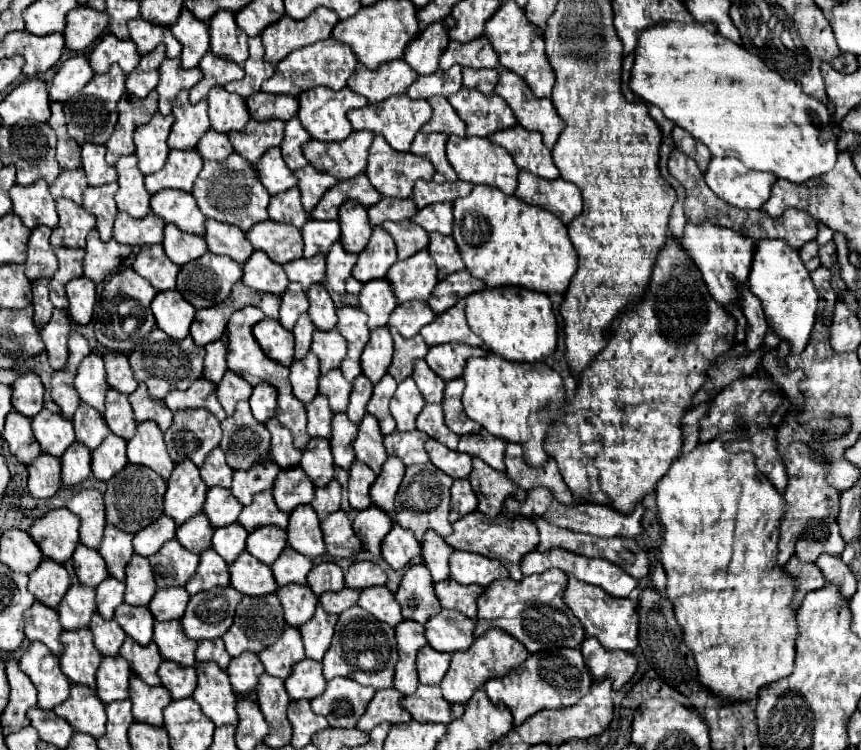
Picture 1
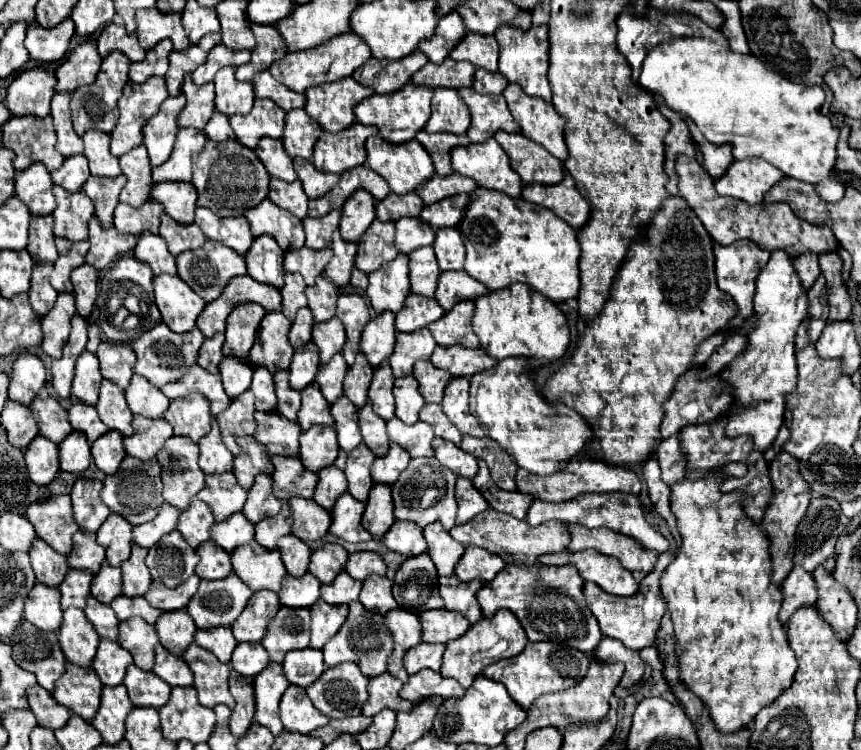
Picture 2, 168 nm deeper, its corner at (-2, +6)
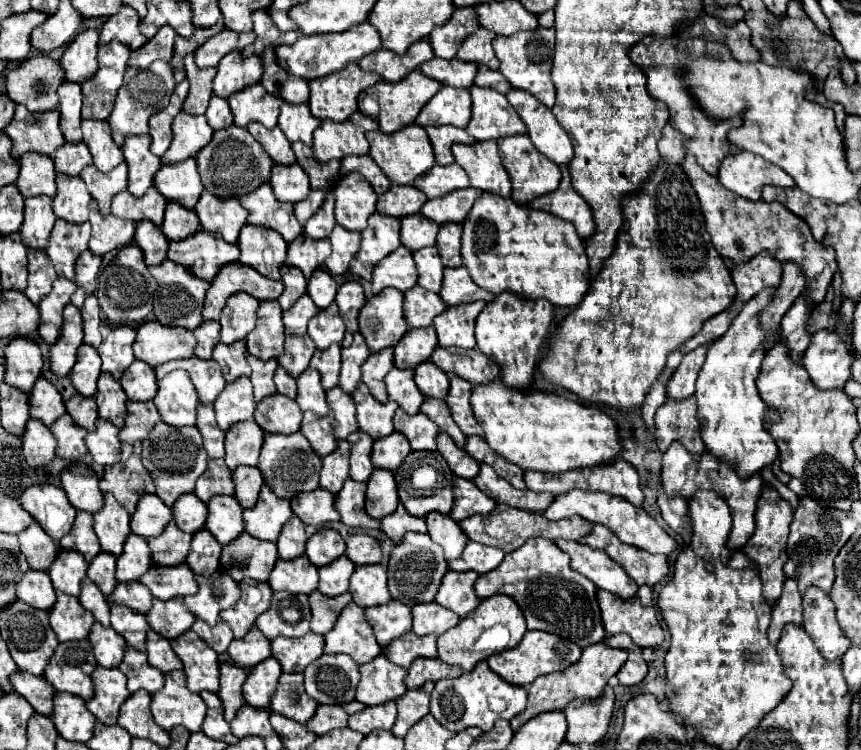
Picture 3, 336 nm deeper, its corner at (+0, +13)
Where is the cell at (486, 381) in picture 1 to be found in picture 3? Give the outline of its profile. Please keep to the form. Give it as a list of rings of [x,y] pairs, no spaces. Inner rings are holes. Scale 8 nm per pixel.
[[[497,377],[487,385],[473,385],[470,402],[489,447],[523,471],[565,473],[571,469],[593,467],[613,461],[621,449],[617,427],[609,415],[597,407],[569,401],[555,393],[535,389],[519,391],[507,387],[501,377]]]

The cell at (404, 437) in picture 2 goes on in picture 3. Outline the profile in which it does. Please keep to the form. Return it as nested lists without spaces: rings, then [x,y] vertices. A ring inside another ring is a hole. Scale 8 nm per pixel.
[[[417,413],[413,417],[405,417],[397,423],[397,431],[401,431],[413,451],[435,451],[435,437],[439,433],[439,427],[423,413]]]

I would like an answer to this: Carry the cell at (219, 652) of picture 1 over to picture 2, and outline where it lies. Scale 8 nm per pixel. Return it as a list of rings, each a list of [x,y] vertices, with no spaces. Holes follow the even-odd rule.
[[[211,628],[207,632],[197,630],[195,632],[195,642],[207,650],[211,650],[219,662],[229,664],[231,662],[231,652],[237,646],[231,628]]]

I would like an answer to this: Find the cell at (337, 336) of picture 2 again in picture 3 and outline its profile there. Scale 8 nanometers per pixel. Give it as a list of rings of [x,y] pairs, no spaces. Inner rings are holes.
[[[329,305],[309,321],[309,337],[317,349],[327,349],[331,343],[341,343],[345,335],[345,323],[337,313],[337,305]]]

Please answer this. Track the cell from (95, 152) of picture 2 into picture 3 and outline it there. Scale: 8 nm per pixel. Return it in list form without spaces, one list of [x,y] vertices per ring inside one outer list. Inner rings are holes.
[[[87,119],[87,121],[81,121],[81,129],[83,129],[83,141],[87,143],[93,155],[93,163],[99,171],[107,173],[123,161],[123,151],[113,143],[111,129],[107,123]]]

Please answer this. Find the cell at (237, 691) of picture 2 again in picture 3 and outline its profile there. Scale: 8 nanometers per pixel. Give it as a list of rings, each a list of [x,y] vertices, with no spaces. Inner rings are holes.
[[[221,663],[221,689],[219,689],[219,699],[223,701],[223,709],[225,709],[225,721],[231,723],[237,715],[237,711],[245,705],[243,695],[241,695],[241,687],[247,679],[247,673],[231,663]]]

